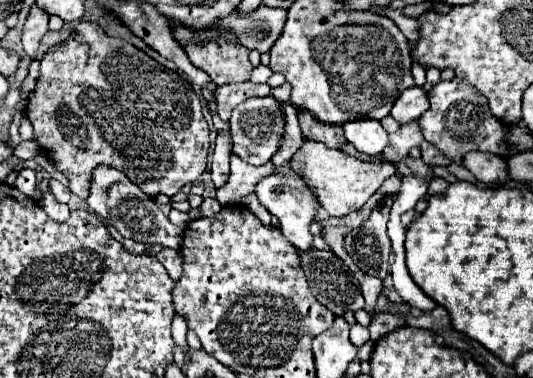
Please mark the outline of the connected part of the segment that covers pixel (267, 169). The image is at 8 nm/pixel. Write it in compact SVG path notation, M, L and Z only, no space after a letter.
M234 152L230 154L230 166L232 166L230 180L216 192L216 200L222 206L238 206L244 196L254 192L254 186L258 184L260 178L276 172L276 166L272 162L266 162L262 166L252 166L246 164L242 158L238 158Z

